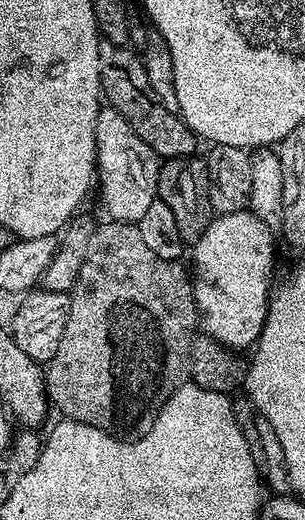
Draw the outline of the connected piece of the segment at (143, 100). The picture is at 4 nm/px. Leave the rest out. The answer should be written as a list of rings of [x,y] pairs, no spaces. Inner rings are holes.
[[[105,40],[100,41],[100,80],[105,101],[116,112],[120,112],[120,116],[124,116],[128,124],[132,124],[132,132],[136,132],[136,136],[140,136],[140,140],[144,140],[144,144],[148,144],[148,148],[152,148],[159,159],[189,159],[189,154],[200,145],[194,131],[186,127],[177,113],[164,108],[156,92],[152,92],[142,55],[129,45],[117,46]]]

